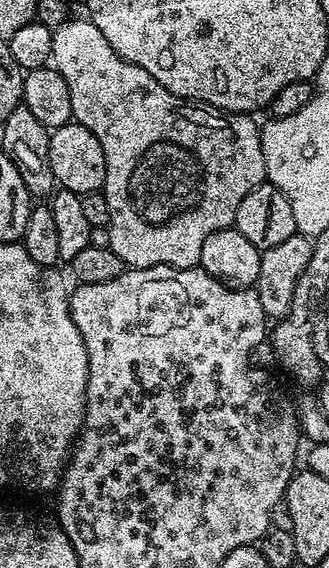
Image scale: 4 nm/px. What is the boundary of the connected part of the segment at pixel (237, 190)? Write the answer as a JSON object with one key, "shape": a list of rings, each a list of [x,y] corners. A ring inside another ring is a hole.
{"shape":[[[67,19],[57,29],[52,30],[52,59],[51,68],[66,79],[66,87],[70,87],[70,107],[72,116],[86,131],[94,134],[94,139],[102,143],[102,155],[106,155],[106,179],[104,180],[103,194],[106,203],[110,203],[110,223],[106,230],[107,244],[118,255],[118,259],[124,261],[125,266],[134,269],[145,269],[155,265],[169,265],[175,269],[191,269],[199,266],[202,255],[202,243],[206,243],[207,237],[214,235],[214,231],[222,231],[229,228],[236,220],[238,203],[254,191],[254,187],[265,184],[266,163],[262,155],[262,143],[260,142],[260,125],[252,122],[253,118],[247,113],[228,113],[224,109],[213,109],[203,103],[189,103],[182,97],[176,97],[150,71],[142,71],[134,63],[122,59],[106,43],[106,35],[94,27],[94,23],[87,19],[74,21]]]}

